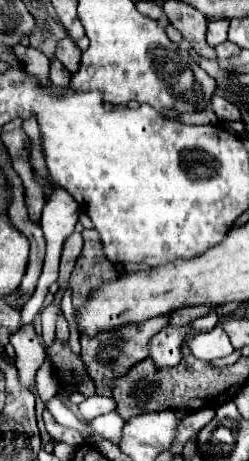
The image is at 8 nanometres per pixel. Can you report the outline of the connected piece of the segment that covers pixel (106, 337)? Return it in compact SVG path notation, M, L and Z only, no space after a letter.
M160 314L154 316L150 320L146 320L144 324L122 324L114 330L106 330L106 332L98 332L96 336L80 336L80 344L82 344L82 360L88 368L90 378L96 384L96 394L102 396L110 396L110 386L106 386L114 376L128 372L136 362L142 362L148 356L148 342L152 340L154 334L158 334L166 324L170 322L170 314Z

